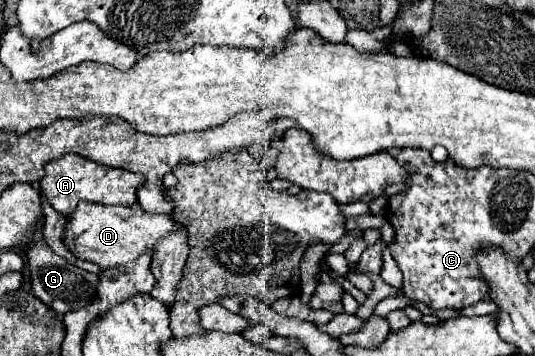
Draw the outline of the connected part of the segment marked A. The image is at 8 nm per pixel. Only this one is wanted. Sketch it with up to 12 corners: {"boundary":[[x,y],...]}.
{"boundary":[[67,154],[41,192],[59,214],[83,200],[131,206],[143,178]]}

